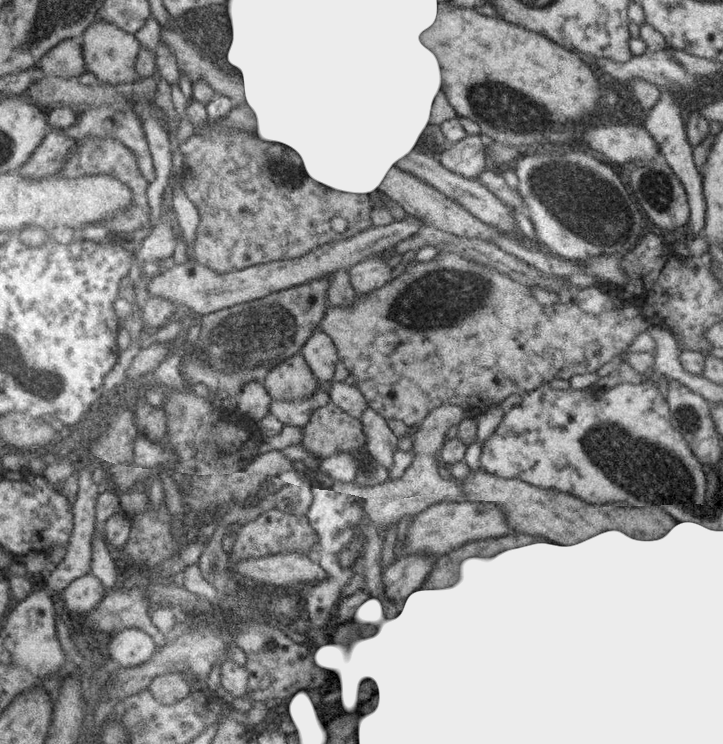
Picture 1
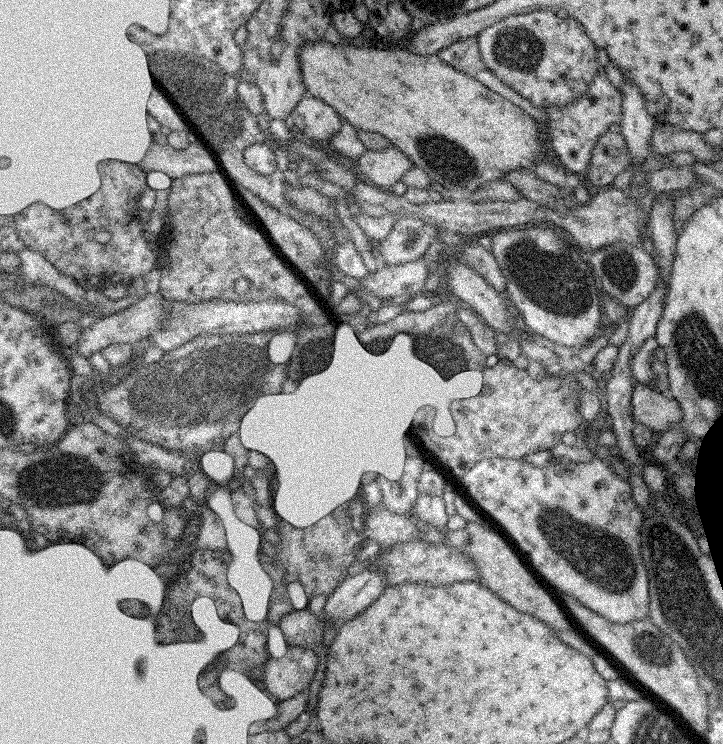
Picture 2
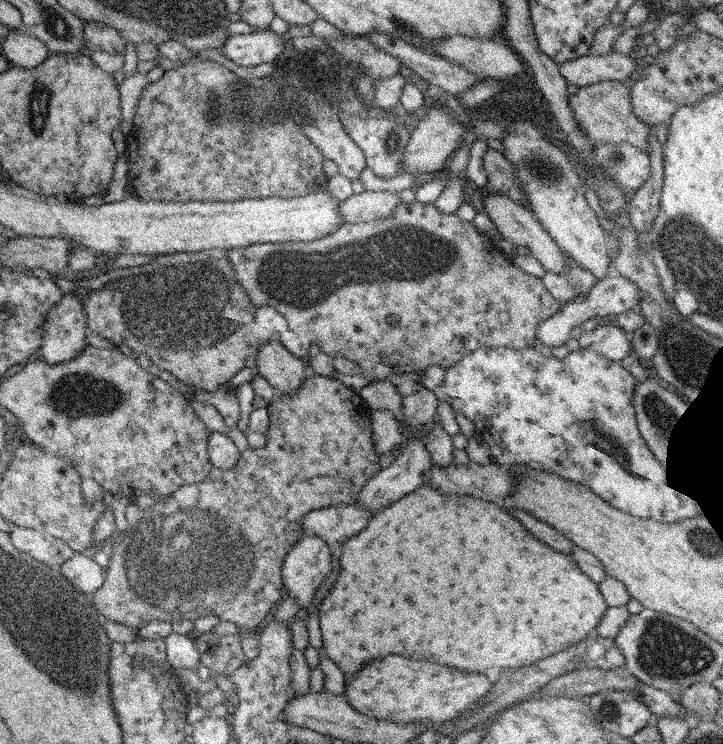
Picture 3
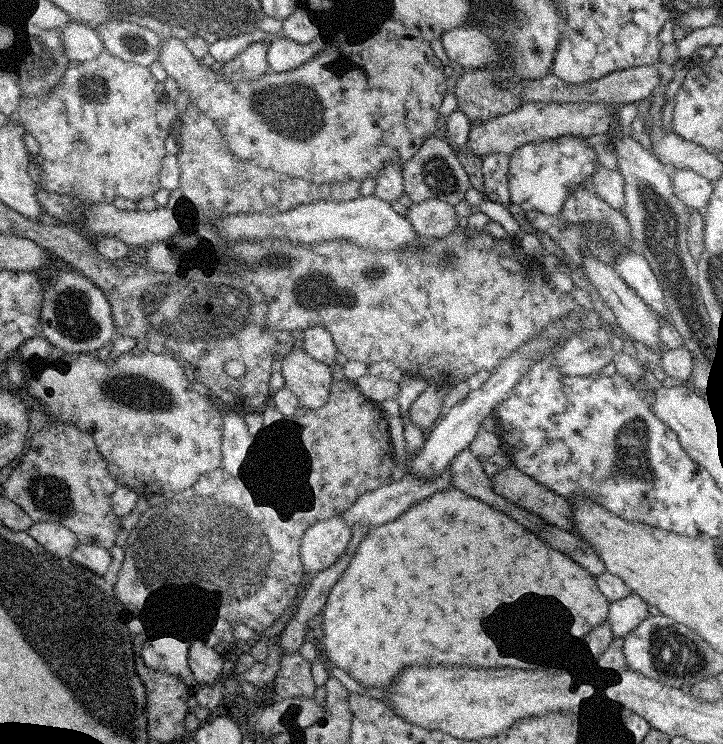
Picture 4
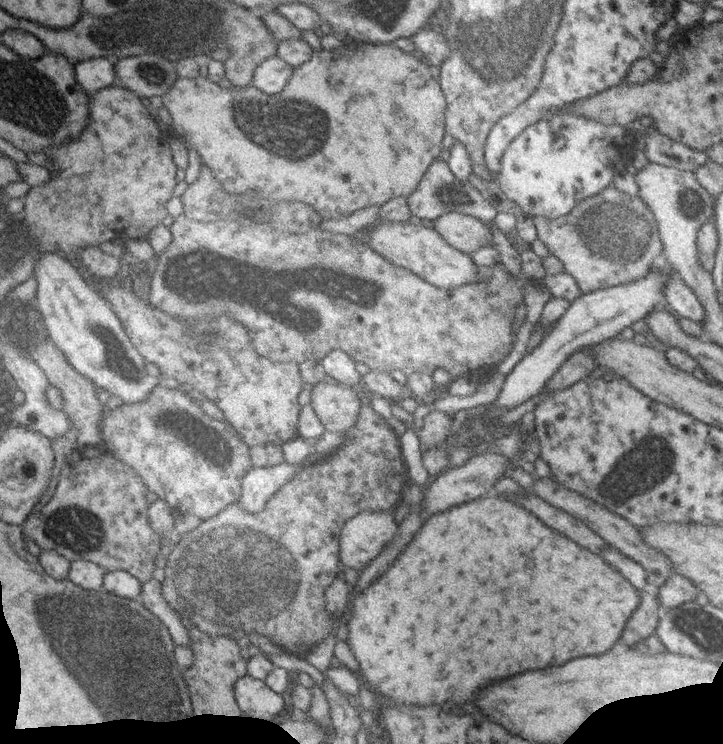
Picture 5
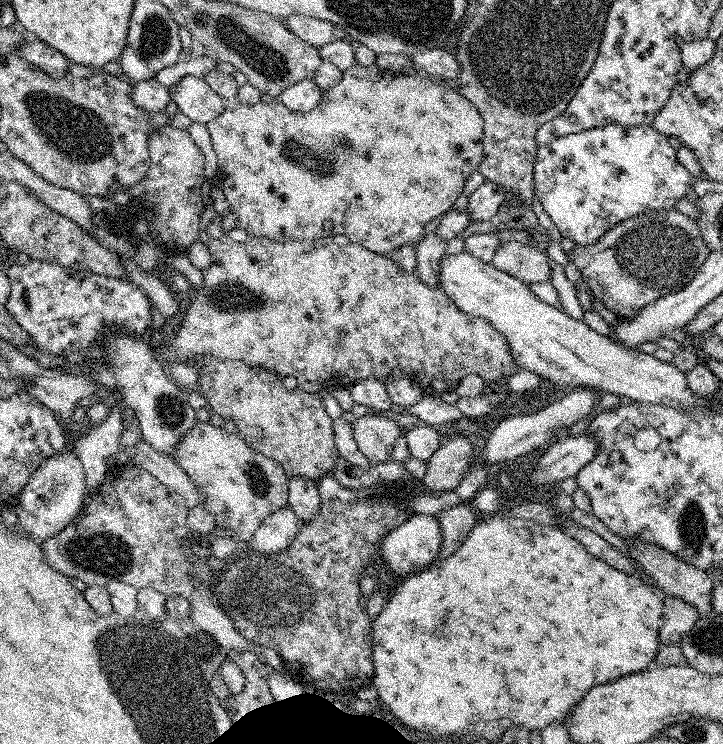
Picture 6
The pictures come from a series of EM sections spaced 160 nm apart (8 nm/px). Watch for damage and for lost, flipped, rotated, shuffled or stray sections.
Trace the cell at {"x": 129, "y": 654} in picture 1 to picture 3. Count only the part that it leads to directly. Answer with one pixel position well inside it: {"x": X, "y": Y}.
{"x": 81, "y": 570}

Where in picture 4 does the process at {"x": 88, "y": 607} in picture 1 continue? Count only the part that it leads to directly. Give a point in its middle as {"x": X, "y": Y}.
{"x": 55, "y": 537}

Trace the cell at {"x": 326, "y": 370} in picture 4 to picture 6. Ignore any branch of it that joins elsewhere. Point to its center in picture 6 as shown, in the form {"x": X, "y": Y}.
{"x": 375, "y": 436}

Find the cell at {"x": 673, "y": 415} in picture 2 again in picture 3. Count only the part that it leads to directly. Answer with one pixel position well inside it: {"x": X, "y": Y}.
{"x": 615, "y": 295}

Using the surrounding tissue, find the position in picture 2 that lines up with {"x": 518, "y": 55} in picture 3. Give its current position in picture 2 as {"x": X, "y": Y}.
{"x": 533, "y": 167}

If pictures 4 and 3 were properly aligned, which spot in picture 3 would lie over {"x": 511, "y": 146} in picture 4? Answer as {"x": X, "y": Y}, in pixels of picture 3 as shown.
{"x": 461, "y": 134}

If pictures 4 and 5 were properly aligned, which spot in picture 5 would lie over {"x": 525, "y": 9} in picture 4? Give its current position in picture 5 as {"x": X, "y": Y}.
{"x": 523, "y": 11}

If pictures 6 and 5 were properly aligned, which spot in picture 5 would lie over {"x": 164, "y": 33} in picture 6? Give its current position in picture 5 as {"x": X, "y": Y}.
{"x": 127, "y": 11}

